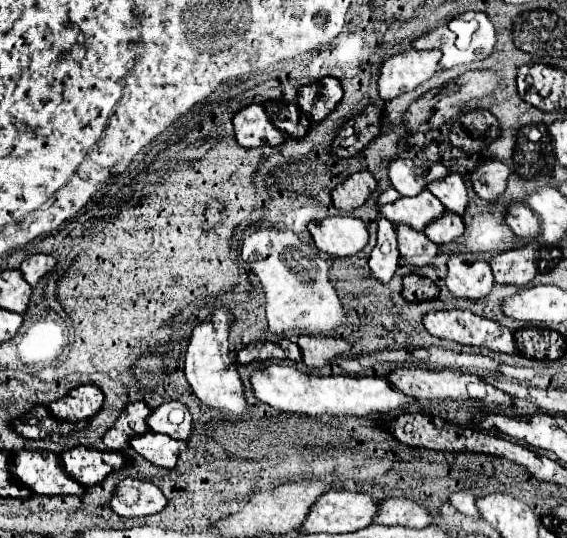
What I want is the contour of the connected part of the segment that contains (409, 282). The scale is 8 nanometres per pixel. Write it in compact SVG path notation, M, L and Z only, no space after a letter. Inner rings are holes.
M406 274L404 280L402 280L402 296L406 300L432 300L438 296L440 288L430 280L430 278L424 278L420 274Z

